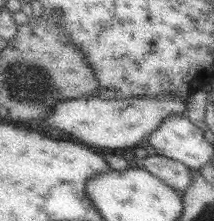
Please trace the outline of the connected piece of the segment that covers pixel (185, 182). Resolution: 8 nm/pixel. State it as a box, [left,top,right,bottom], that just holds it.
[137,155,191,192]

